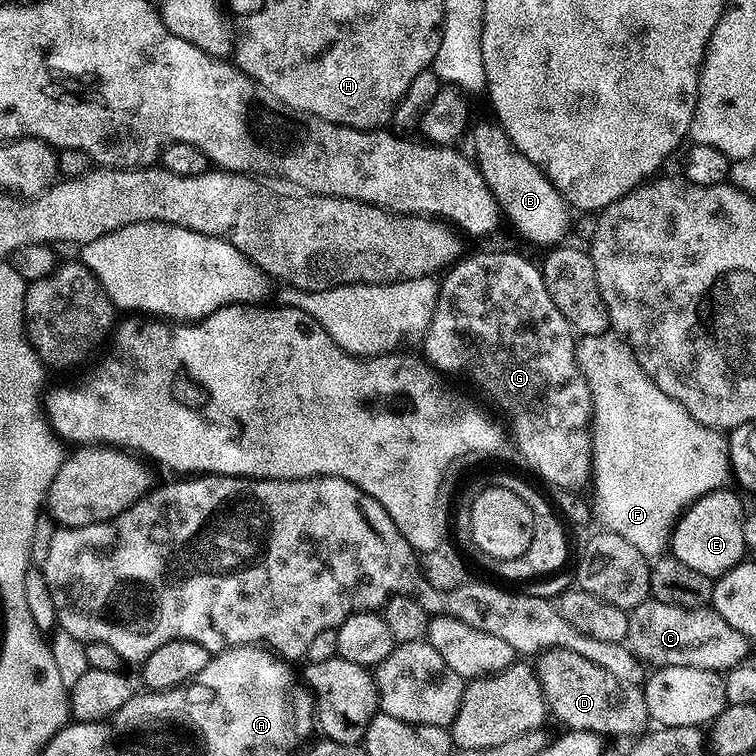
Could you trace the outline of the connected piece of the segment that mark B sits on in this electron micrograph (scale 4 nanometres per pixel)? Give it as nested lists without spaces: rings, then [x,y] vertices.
[[[488,120],[482,121],[477,128],[475,125],[470,137],[472,136],[472,148],[476,151],[474,163],[480,169],[480,176],[486,182],[490,194],[496,199],[503,219],[507,223],[509,220],[516,227],[517,234],[532,244],[559,245],[563,241],[560,239],[567,234],[568,227],[572,224],[573,213],[569,204],[550,182],[550,178],[546,178],[546,174],[542,174],[542,170],[538,170],[538,166],[534,166],[534,162],[526,158],[526,154],[514,147],[500,125]]]

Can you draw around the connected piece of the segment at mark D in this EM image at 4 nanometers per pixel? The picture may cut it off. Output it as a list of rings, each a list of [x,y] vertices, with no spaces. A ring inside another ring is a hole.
[[[561,648],[548,649],[541,653],[536,662],[537,676],[547,700],[549,713],[564,724],[563,727],[577,732],[596,732],[599,736],[632,736],[643,733],[649,727],[648,711],[644,701],[644,693],[637,685],[627,684],[614,674],[606,674],[602,666],[595,666],[580,654]]]

